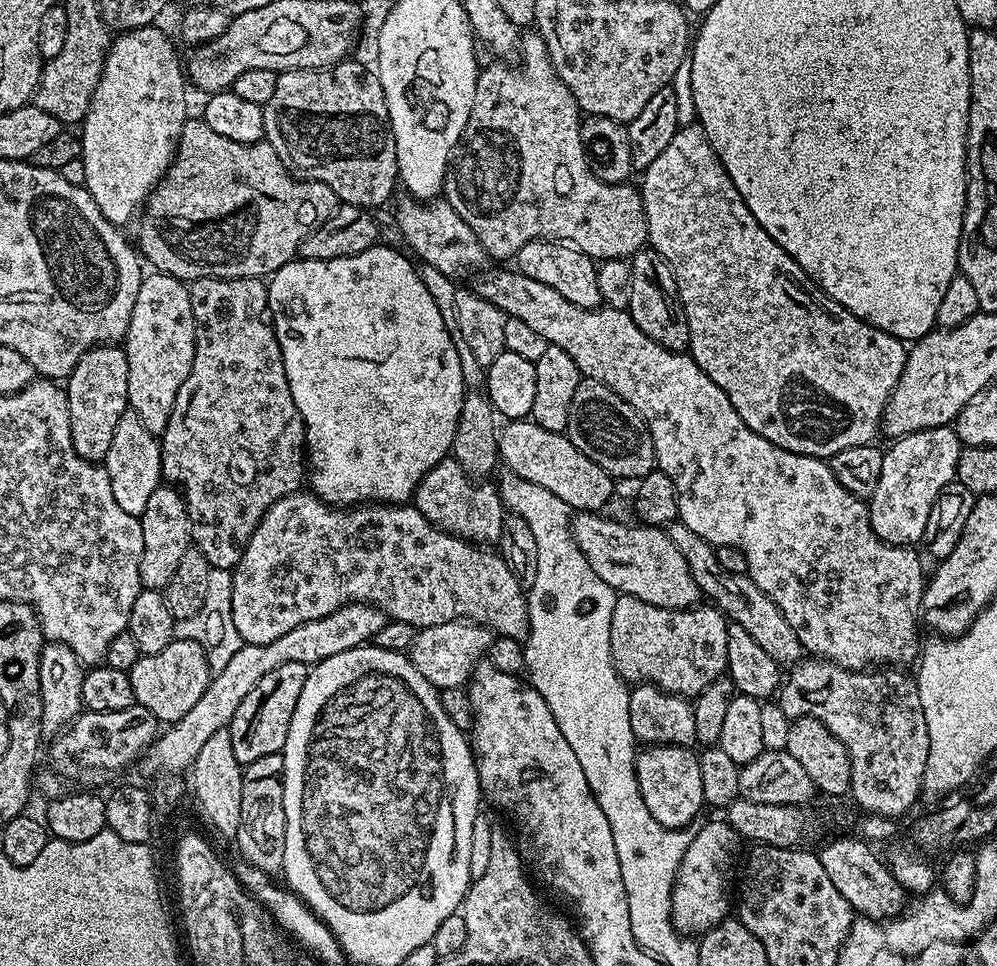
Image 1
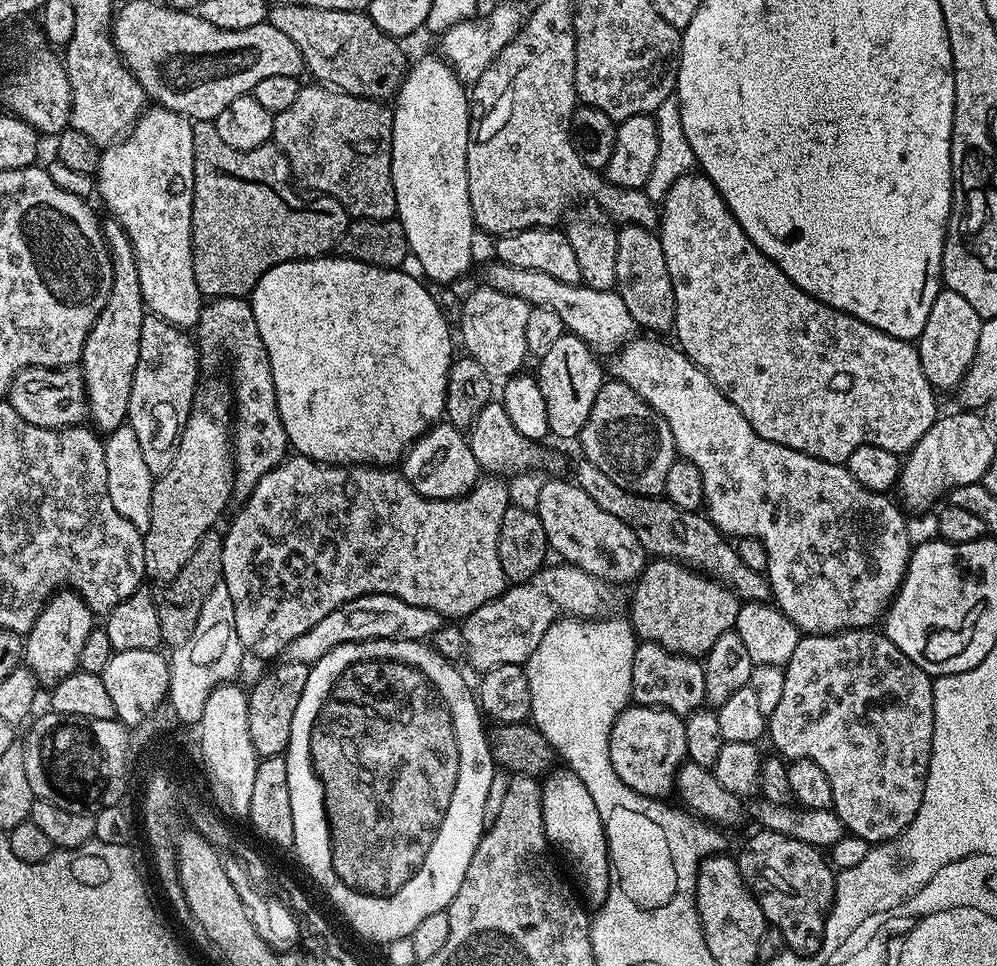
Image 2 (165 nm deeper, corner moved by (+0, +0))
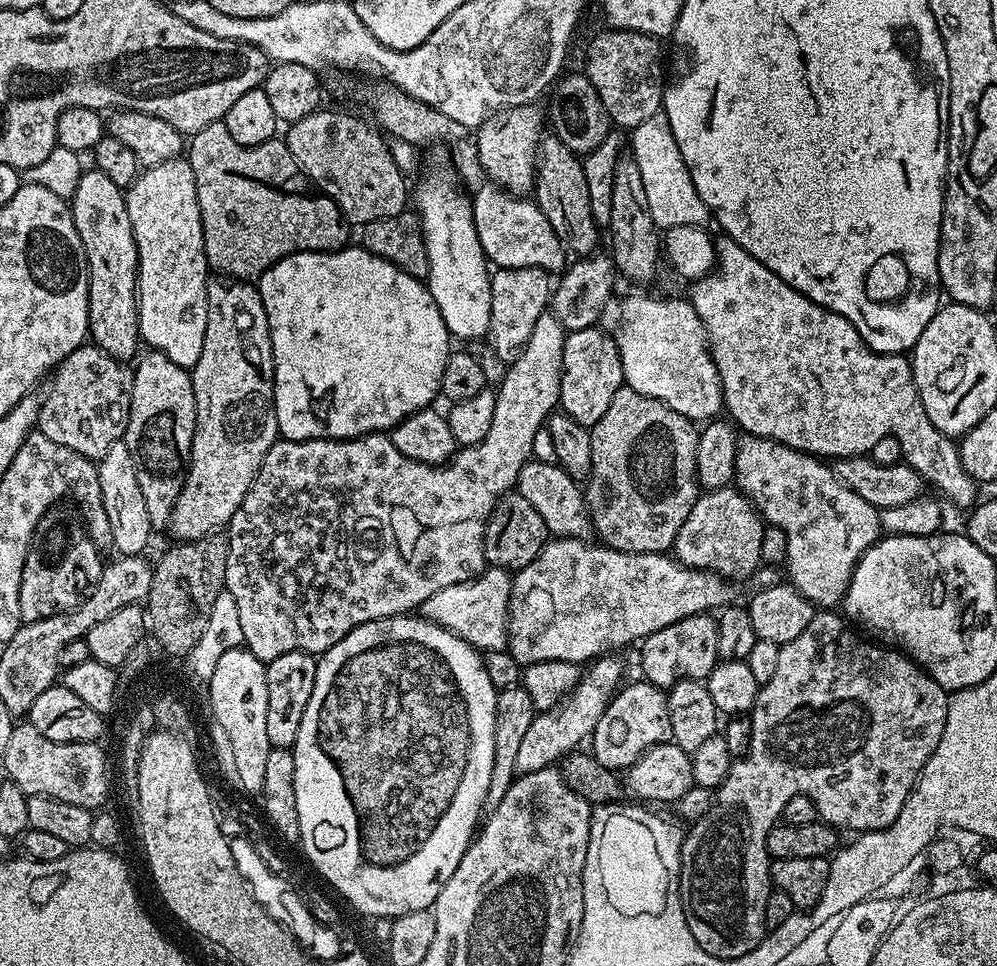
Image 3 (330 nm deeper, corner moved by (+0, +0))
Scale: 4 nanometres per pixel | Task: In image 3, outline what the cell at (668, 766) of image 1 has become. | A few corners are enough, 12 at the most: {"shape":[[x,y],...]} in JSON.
{"shape":[[643,678],[612,697],[590,754],[627,770],[672,739],[667,691]]}

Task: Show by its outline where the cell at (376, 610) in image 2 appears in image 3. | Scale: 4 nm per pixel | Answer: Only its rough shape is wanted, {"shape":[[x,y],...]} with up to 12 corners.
{"shape":[[509,569],[434,590],[425,620],[477,650],[508,646]]}

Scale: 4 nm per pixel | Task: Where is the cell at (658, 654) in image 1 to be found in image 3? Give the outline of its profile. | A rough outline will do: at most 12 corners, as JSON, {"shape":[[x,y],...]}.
{"shape":[[735,487],[697,495],[674,545],[733,582],[761,567],[764,517]]}

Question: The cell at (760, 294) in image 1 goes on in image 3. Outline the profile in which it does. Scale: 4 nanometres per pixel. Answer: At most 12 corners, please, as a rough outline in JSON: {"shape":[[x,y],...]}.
{"shape":[[716,240],[691,288],[741,433],[821,458],[898,438],[978,484],[907,355]]}

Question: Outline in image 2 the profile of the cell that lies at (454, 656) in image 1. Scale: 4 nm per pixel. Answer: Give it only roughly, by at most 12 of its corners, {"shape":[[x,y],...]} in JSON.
{"shape":[[549,563],[463,617],[467,663],[525,665],[557,618],[596,618],[605,585]]}

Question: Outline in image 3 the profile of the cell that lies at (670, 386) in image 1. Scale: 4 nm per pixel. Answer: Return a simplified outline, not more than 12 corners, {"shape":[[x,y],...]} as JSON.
{"shape":[[745,435],[734,484],[786,530],[817,609],[881,539],[878,509],[821,457]]}

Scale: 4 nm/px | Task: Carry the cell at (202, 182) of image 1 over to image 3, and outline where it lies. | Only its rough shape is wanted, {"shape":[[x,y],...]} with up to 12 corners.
{"shape":[[191,133],[213,273],[259,281],[349,243],[283,139]]}

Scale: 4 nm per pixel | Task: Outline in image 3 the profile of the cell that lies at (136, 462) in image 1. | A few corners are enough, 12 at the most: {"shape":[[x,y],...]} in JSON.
{"shape":[[114,442],[96,464],[111,545],[139,556],[154,535],[134,454]]}

